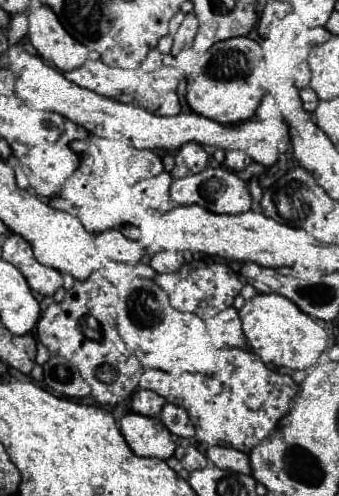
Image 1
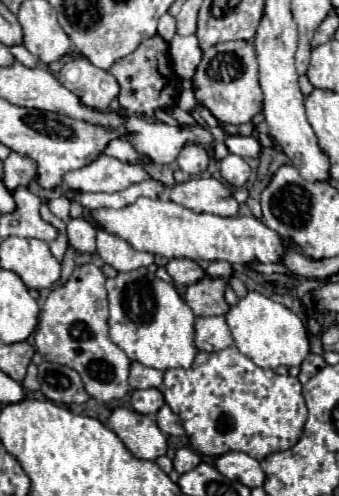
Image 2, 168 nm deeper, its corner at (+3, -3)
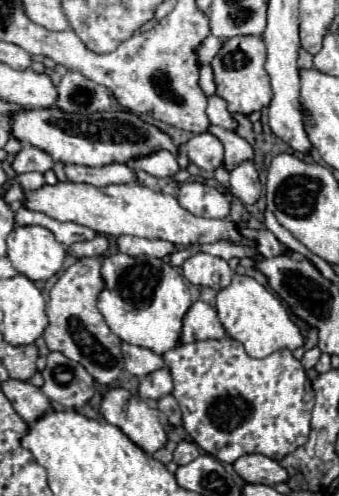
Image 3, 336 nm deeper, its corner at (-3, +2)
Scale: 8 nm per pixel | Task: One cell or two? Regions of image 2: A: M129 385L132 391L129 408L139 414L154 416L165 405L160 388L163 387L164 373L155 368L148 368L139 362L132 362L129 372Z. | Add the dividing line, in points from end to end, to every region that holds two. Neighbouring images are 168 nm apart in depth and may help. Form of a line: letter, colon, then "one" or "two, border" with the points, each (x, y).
A: two, border (159, 389), (149, 387), (132, 391)

